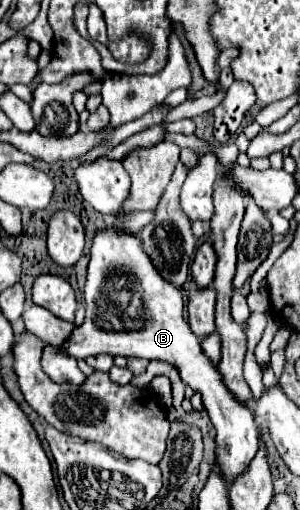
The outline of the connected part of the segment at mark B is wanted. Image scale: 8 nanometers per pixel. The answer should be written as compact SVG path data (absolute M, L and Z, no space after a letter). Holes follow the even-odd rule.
M111 227L95 235L95 241L91 247L91 263L87 269L87 283L85 283L85 307L87 307L87 315L83 325L75 327L71 337L61 347L55 347L55 349L75 359L85 359L99 353L121 355L119 351L123 351L123 357L161 359L161 361L169 361L177 365L181 379L191 389L197 389L203 395L203 405L211 417L211 423L215 425L215 431L217 431L215 465L219 473L223 475L227 483L233 483L239 475L243 475L245 469L249 469L249 463L253 461L253 455L259 449L259 429L253 419L253 413L249 411L249 407L239 403L229 393L215 365L211 365L211 361L203 355L199 347L199 337L189 329L189 325L183 319L181 291L173 287L171 283L167 283L165 279L161 279L161 275L153 269L149 257L145 257L145 251L141 249L139 237L113 231ZM119 271L129 273L131 283L137 282L137 293L141 293L142 308L145 308L145 327L129 331L129 333L105 333L105 329L97 329L97 325L93 325L93 301L97 301L97 293L101 293L101 285L116 278Z

